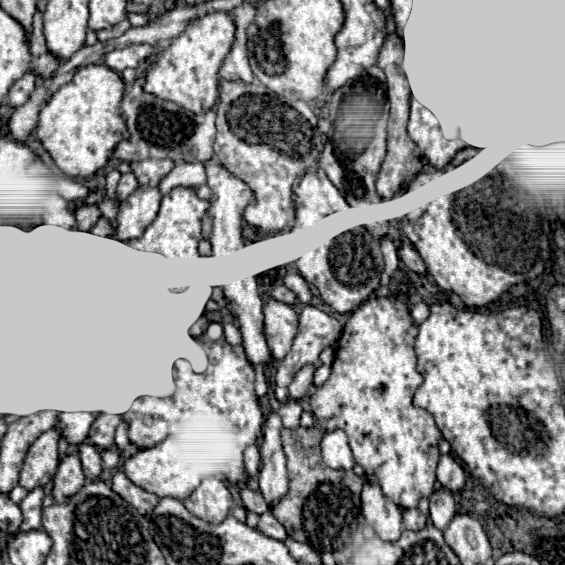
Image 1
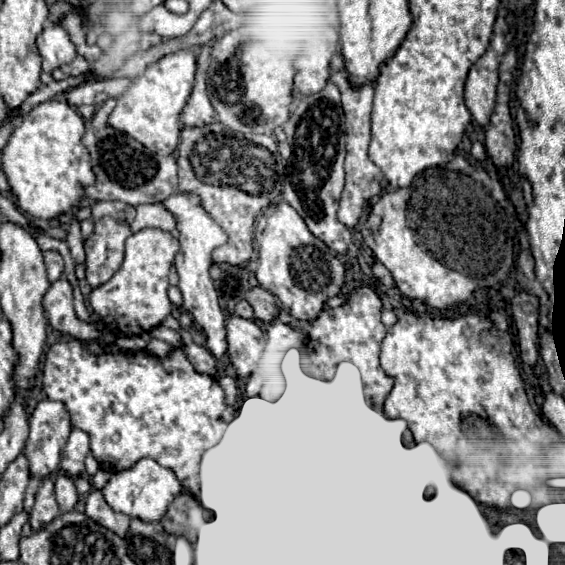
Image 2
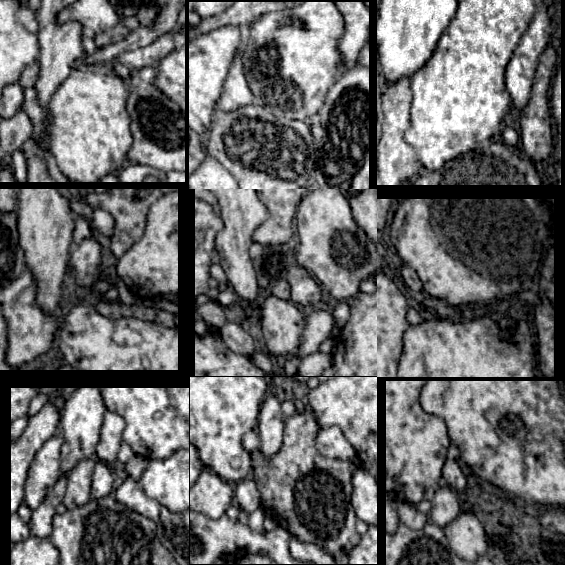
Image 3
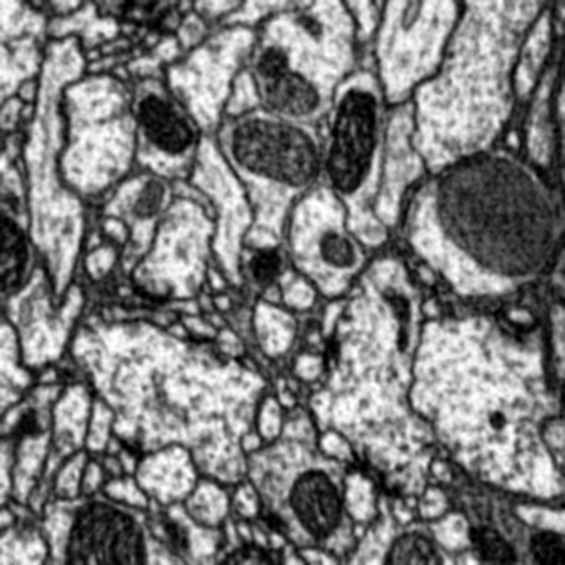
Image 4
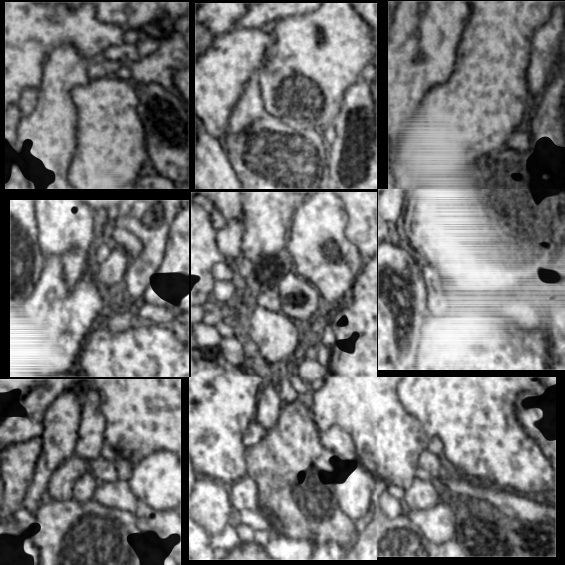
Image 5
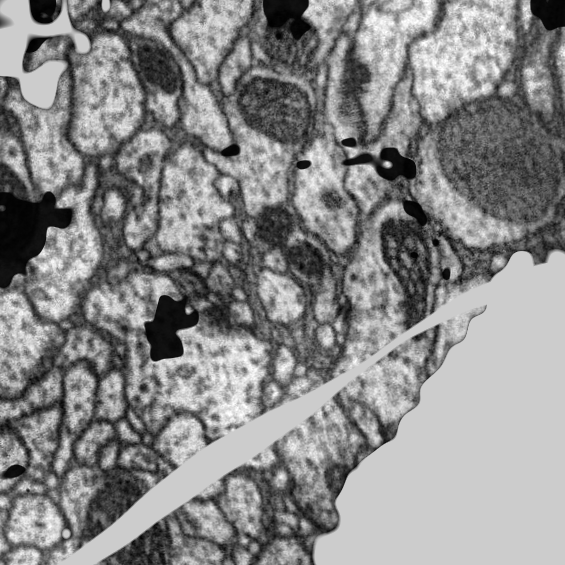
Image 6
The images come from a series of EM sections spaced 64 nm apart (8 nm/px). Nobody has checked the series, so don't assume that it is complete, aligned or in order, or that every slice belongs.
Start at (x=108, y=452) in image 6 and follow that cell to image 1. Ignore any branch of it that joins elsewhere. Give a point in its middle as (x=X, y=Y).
(x=91, y=462)

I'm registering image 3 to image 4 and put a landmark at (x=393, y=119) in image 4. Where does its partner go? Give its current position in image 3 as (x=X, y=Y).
(x=388, y=115)

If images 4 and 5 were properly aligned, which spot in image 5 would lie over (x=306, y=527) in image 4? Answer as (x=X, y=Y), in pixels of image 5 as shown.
(x=306, y=522)

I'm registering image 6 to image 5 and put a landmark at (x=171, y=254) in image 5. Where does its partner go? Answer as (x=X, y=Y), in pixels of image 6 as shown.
(x=168, y=201)

